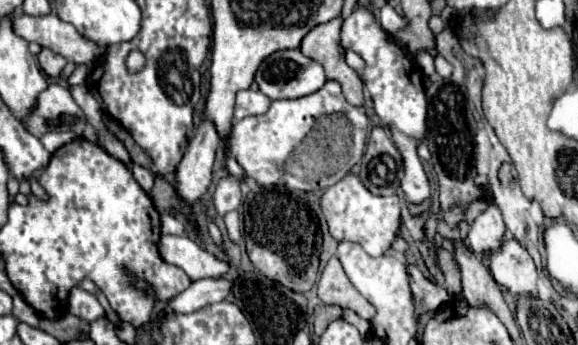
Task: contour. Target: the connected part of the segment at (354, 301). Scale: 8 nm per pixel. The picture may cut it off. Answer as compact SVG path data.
M332 257L322 271L318 283L318 297L326 305L340 305L342 309L352 309L362 319L372 319L376 315L376 309L354 289L336 257Z

